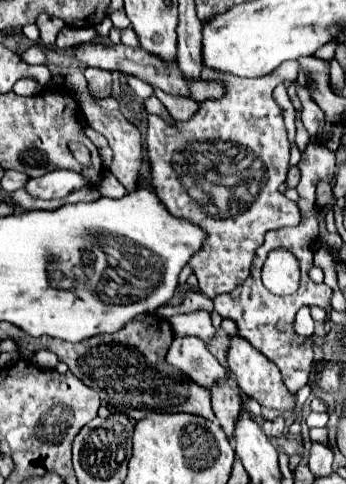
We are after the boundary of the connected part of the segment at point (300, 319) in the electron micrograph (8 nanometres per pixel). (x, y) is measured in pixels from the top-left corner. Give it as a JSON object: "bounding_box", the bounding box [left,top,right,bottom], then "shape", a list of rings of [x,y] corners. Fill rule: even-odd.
{"bounding_box":[295,307,313,335],"shape":[[[301,307],[295,317],[295,331],[299,335],[313,335],[313,319],[311,319],[311,307]]]}

